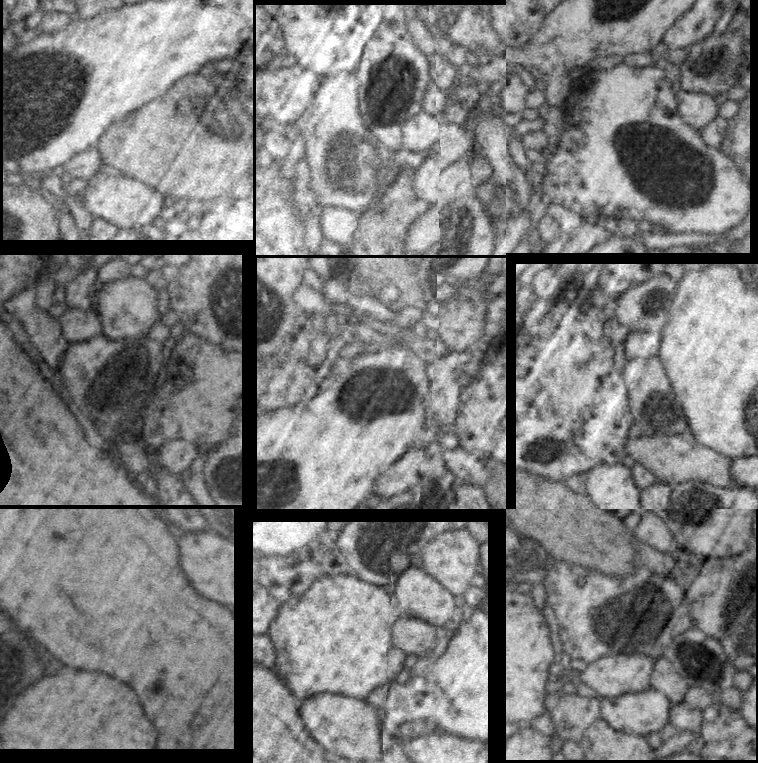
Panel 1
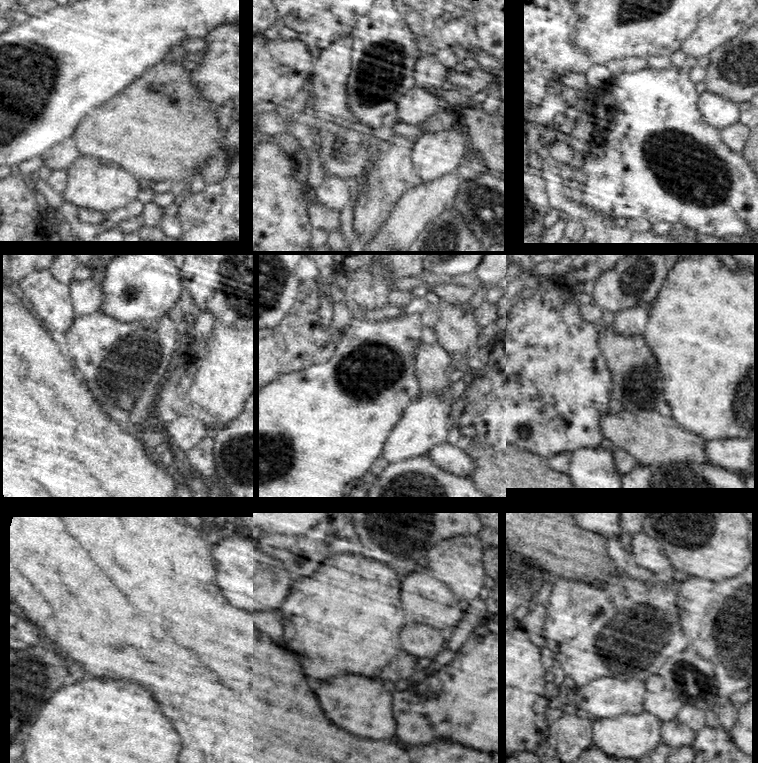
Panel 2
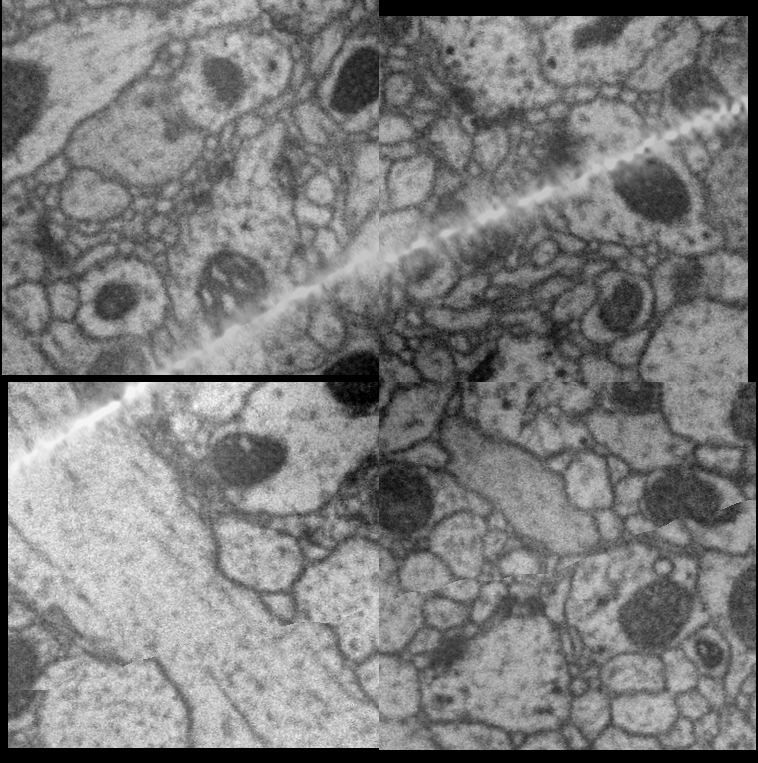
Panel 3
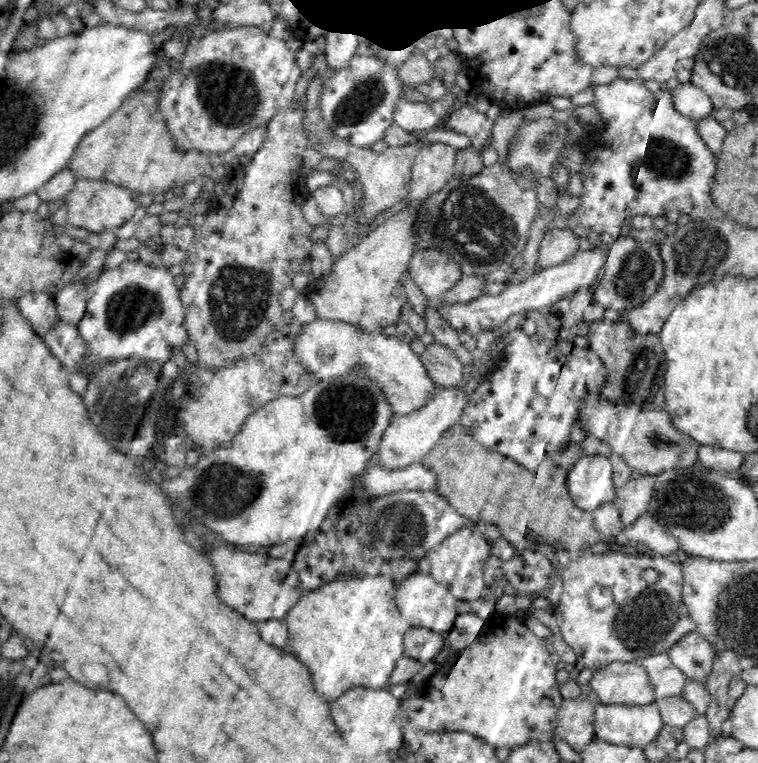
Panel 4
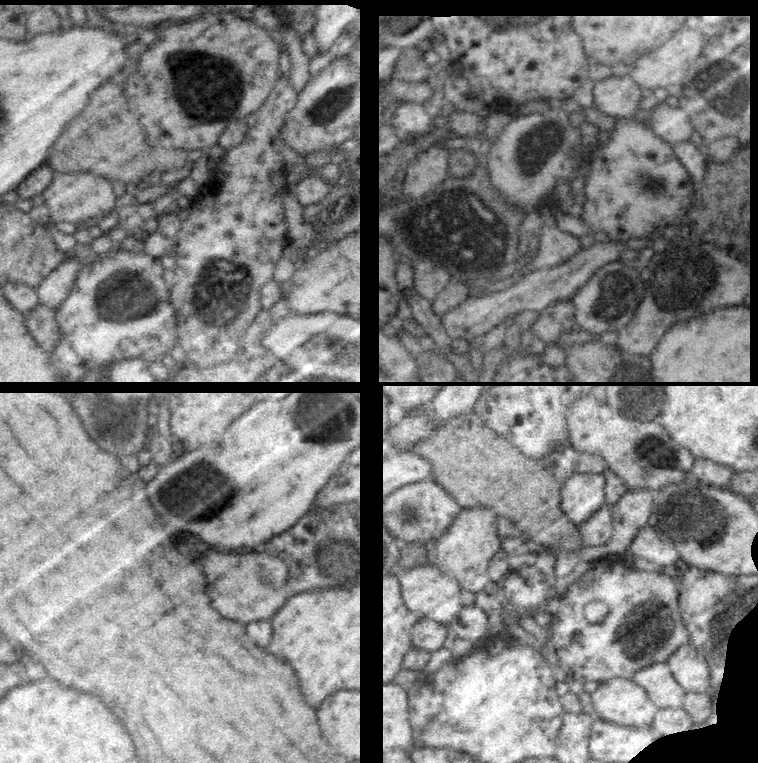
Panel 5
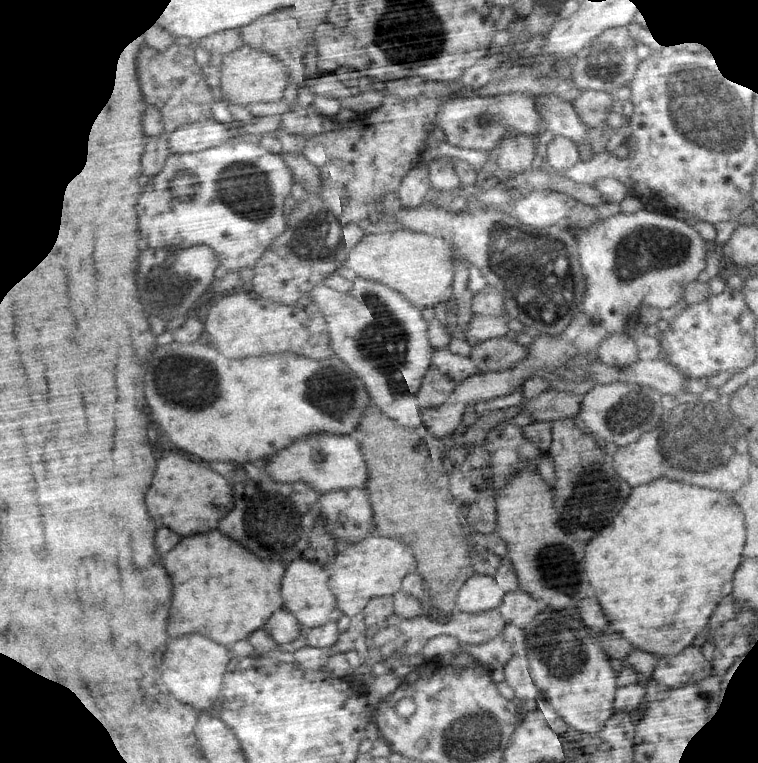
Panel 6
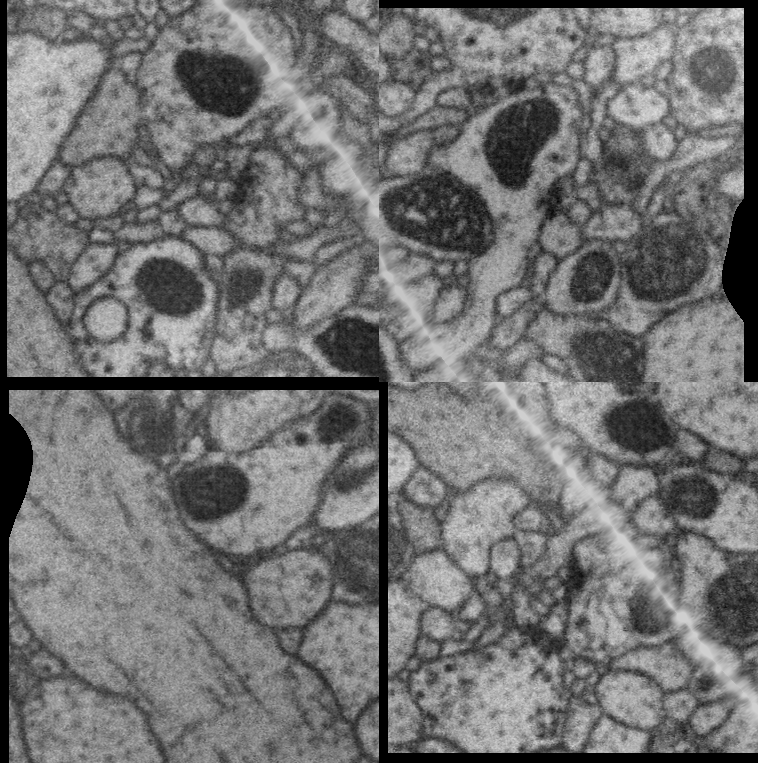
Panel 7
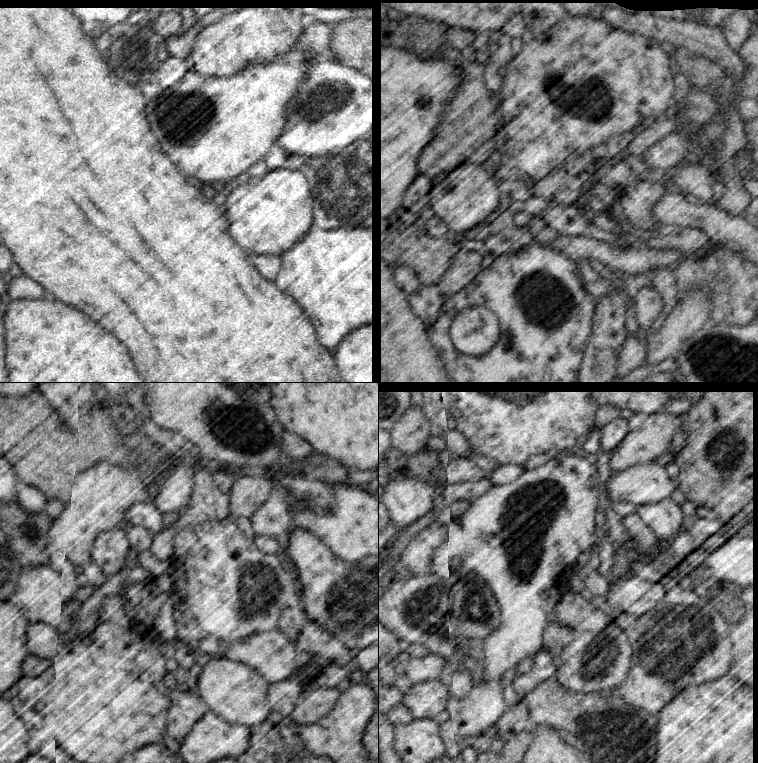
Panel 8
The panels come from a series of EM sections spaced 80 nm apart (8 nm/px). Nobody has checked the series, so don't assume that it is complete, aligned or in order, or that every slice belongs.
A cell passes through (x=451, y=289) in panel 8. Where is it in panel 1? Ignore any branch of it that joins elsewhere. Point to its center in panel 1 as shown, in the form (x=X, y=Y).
(x=78, y=325)

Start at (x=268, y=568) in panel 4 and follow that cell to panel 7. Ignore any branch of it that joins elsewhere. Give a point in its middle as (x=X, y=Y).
(x=289, y=590)

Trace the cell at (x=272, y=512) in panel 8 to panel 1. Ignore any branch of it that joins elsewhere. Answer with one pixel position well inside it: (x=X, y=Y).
(x=652, y=531)

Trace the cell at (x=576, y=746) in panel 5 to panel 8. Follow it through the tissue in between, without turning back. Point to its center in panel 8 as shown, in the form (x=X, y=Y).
(x=186, y=709)

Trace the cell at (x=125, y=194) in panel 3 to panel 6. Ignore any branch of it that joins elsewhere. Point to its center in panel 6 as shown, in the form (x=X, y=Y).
(x=250, y=76)

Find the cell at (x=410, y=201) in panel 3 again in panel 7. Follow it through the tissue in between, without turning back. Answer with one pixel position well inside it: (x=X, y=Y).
(x=407, y=157)

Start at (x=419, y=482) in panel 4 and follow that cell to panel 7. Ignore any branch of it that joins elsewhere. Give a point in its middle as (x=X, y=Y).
(x=374, y=481)

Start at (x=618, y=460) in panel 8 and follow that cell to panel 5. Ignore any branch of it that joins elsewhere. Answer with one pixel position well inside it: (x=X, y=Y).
(x=669, y=64)

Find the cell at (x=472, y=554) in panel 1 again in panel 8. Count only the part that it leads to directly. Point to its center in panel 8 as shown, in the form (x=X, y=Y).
(x=94, y=502)

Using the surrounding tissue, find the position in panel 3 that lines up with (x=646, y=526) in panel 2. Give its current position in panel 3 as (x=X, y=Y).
(x=646, y=508)

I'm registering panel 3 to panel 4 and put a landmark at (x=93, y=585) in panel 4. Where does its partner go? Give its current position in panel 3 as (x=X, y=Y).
(x=100, y=558)

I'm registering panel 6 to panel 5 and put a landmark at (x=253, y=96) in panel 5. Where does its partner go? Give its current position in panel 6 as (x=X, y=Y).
(x=447, y=67)

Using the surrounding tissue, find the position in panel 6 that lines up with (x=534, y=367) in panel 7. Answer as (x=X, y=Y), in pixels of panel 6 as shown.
(x=528, y=451)

